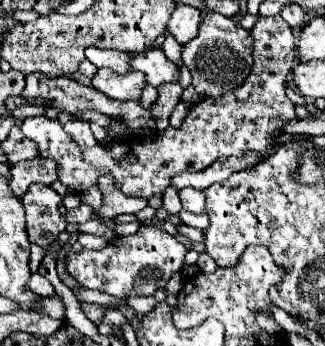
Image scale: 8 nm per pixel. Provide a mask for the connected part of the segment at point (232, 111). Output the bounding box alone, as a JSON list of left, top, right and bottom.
[21,16,297,198]

